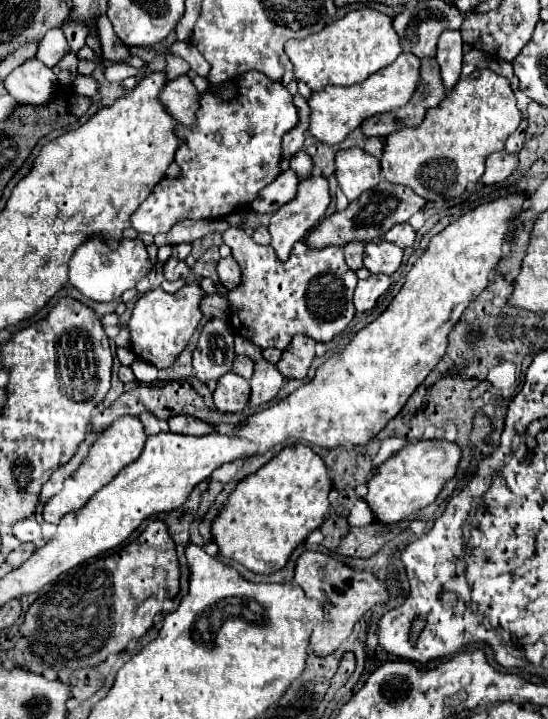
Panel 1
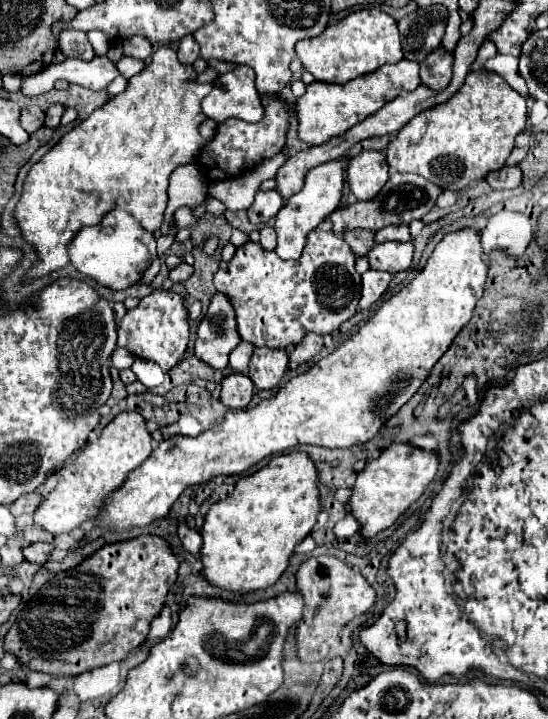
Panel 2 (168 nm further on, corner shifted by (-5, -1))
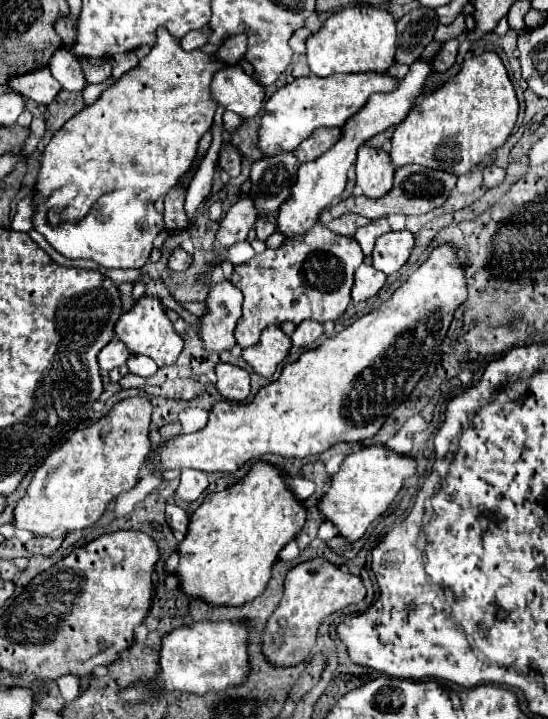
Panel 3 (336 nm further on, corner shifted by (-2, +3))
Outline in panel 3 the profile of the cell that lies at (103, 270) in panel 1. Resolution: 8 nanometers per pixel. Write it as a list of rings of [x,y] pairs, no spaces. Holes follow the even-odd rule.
[[[113,190],[103,194],[97,204],[79,222],[59,222],[51,226],[47,222],[49,198],[41,202],[33,212],[33,226],[45,236],[45,240],[65,258],[91,258],[105,268],[143,268],[153,250],[155,236],[163,230],[163,214],[143,194],[143,190]]]

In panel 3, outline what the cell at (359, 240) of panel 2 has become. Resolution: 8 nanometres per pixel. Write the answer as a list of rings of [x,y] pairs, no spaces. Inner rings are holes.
[[[343,214],[343,216],[333,218],[333,220],[329,220],[329,222],[325,222],[323,218],[319,218],[319,222],[321,222],[325,228],[329,228],[329,230],[333,230],[333,232],[337,232],[337,234],[351,236],[351,234],[355,234],[355,230],[357,230],[359,226],[365,226],[365,224],[369,224],[371,220],[369,220],[369,218],[363,218],[363,216],[359,216],[359,214]]]

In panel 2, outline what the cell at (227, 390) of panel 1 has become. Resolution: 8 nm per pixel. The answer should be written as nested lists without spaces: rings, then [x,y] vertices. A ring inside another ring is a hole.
[[[232,372],[222,380],[220,402],[232,410],[244,410],[254,396],[254,384],[246,374]]]

